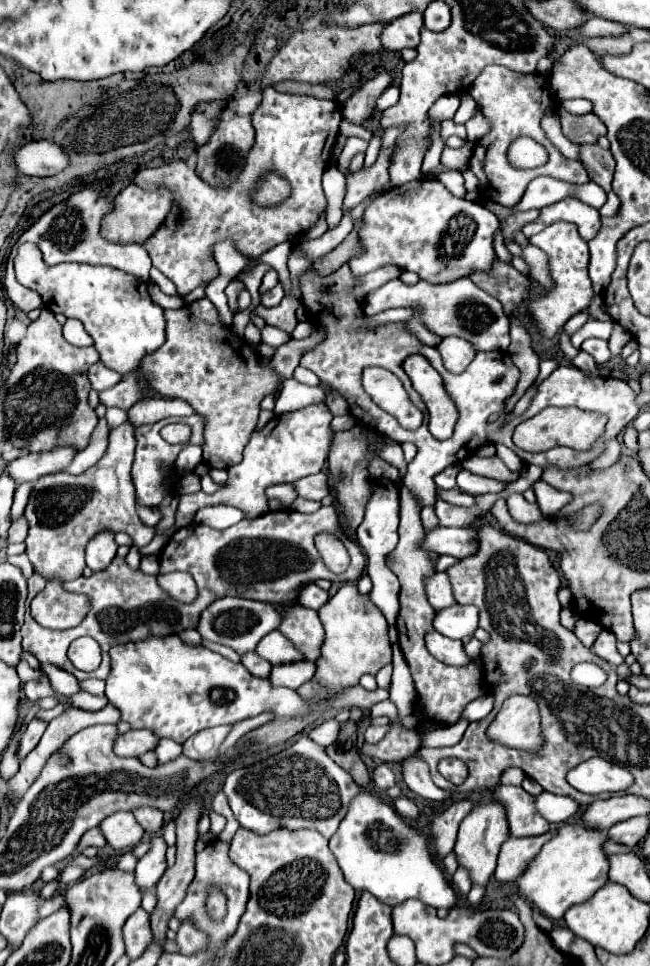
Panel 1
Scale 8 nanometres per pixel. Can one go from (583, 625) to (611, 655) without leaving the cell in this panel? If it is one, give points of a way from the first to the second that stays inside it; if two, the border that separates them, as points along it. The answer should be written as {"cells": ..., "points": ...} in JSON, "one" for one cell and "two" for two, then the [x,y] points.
{"cells":"two","points":[[590,649],[593,646],[593,643],[598,639],[598,636],[600,635],[600,632],[603,629]]}

